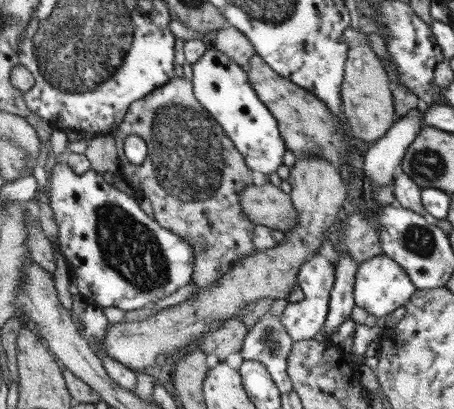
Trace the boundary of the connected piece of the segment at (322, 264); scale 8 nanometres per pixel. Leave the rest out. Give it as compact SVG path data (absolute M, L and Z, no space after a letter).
M317 252L307 259L298 275L298 284L306 294L301 302L288 302L281 315L287 331L296 342L303 340L312 340L314 334L317 334L325 322L328 309L329 290L334 284L334 266L330 264L327 252Z

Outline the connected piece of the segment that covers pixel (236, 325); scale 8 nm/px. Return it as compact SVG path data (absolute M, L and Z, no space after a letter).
M241 318L229 319L221 327L206 332L199 348L207 354L214 354L218 361L225 361L229 354L241 352L248 332Z

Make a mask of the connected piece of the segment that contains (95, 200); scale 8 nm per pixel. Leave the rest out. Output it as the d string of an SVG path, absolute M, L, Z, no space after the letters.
M60 161L51 170L48 196L58 230L60 252L66 259L73 282L88 305L103 309L139 310L193 282L194 248L177 233L162 228L154 218L149 218L135 198L111 186L101 173L93 169L80 174L65 161Z

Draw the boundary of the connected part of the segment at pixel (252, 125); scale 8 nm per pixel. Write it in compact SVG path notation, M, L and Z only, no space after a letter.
M210 46L203 58L192 66L195 96L199 102L223 125L227 135L243 153L247 165L258 175L273 174L285 164L286 140L278 120L260 99L244 66L231 60L225 52Z

